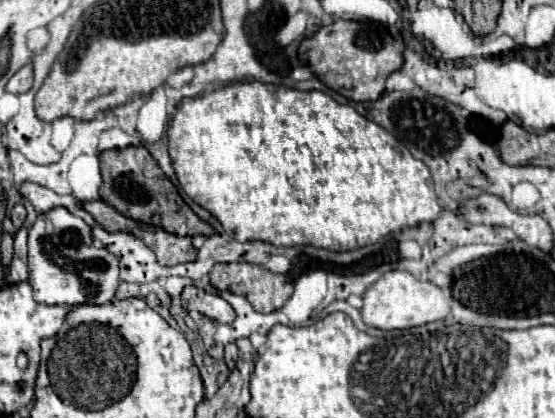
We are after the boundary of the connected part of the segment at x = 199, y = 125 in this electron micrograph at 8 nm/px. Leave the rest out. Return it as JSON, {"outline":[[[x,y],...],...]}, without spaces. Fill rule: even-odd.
{"outline":[[[252,79],[252,81],[228,83],[224,87],[218,87],[198,97],[184,97],[168,125],[168,149],[170,149],[176,177],[184,193],[192,201],[196,201],[200,207],[210,211],[222,223],[226,233],[230,233],[236,241],[258,239],[258,241],[266,241],[278,247],[314,245],[314,247],[324,247],[330,251],[350,251],[350,249],[358,249],[364,245],[372,245],[392,231],[414,227],[422,221],[434,221],[442,213],[428,167],[420,159],[412,157],[410,151],[390,131],[362,117],[354,107],[334,101],[330,95],[322,91],[298,91],[298,89],[290,89],[284,85],[268,85],[268,83]]]}

